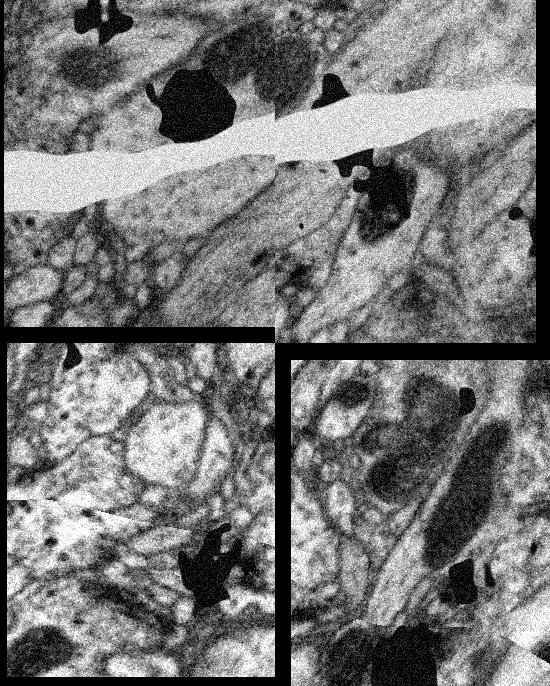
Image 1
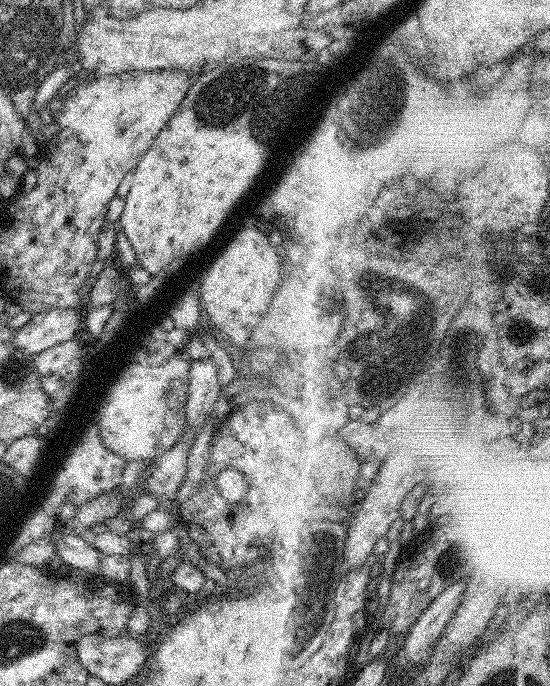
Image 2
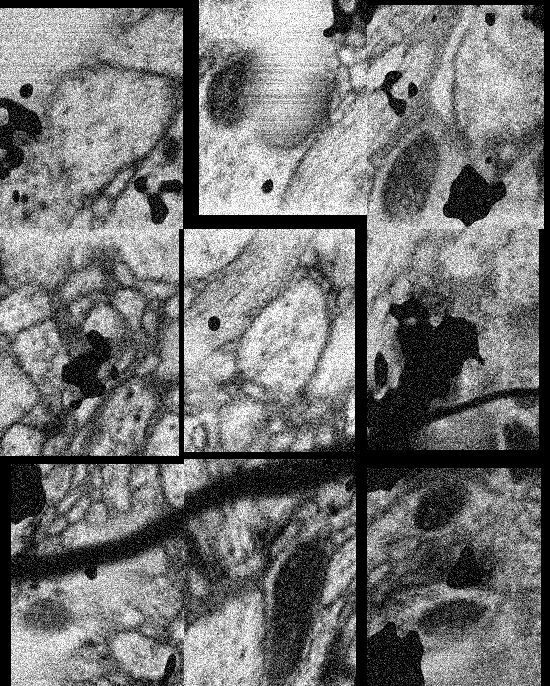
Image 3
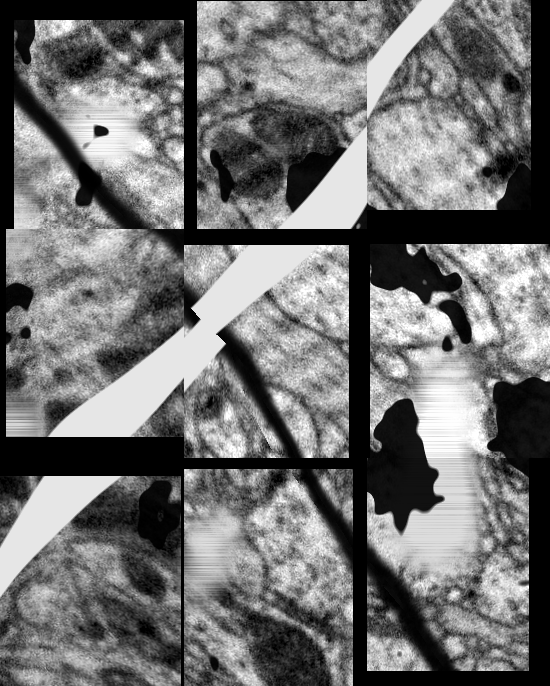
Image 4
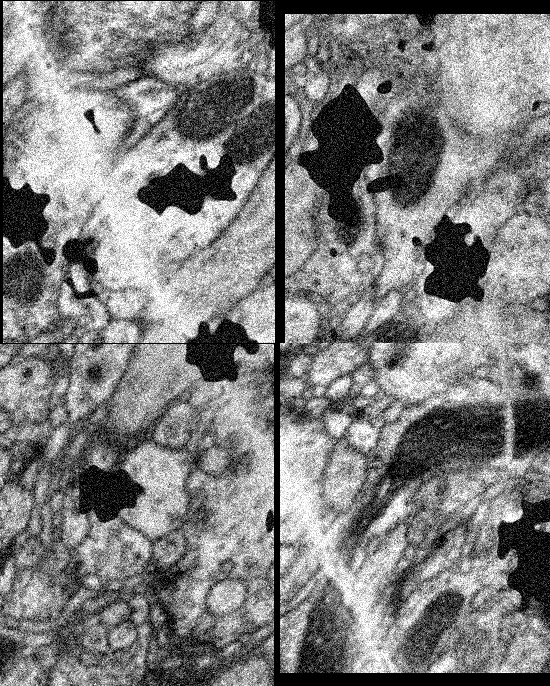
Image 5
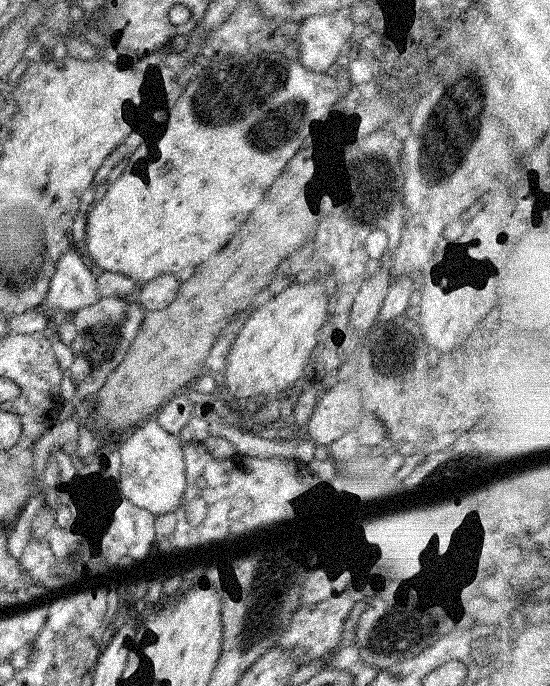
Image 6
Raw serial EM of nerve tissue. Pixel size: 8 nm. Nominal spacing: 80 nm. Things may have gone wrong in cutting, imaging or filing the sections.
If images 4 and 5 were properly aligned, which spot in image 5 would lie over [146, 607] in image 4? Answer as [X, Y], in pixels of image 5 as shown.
[440, 520]

